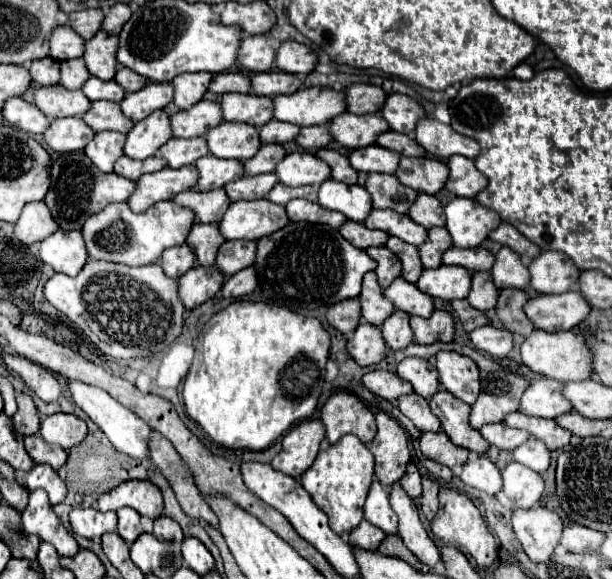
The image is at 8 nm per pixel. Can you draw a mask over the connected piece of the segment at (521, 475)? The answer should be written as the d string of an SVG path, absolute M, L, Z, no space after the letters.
M509 463L503 475L503 493L519 509L533 507L543 493L543 479L521 463Z

